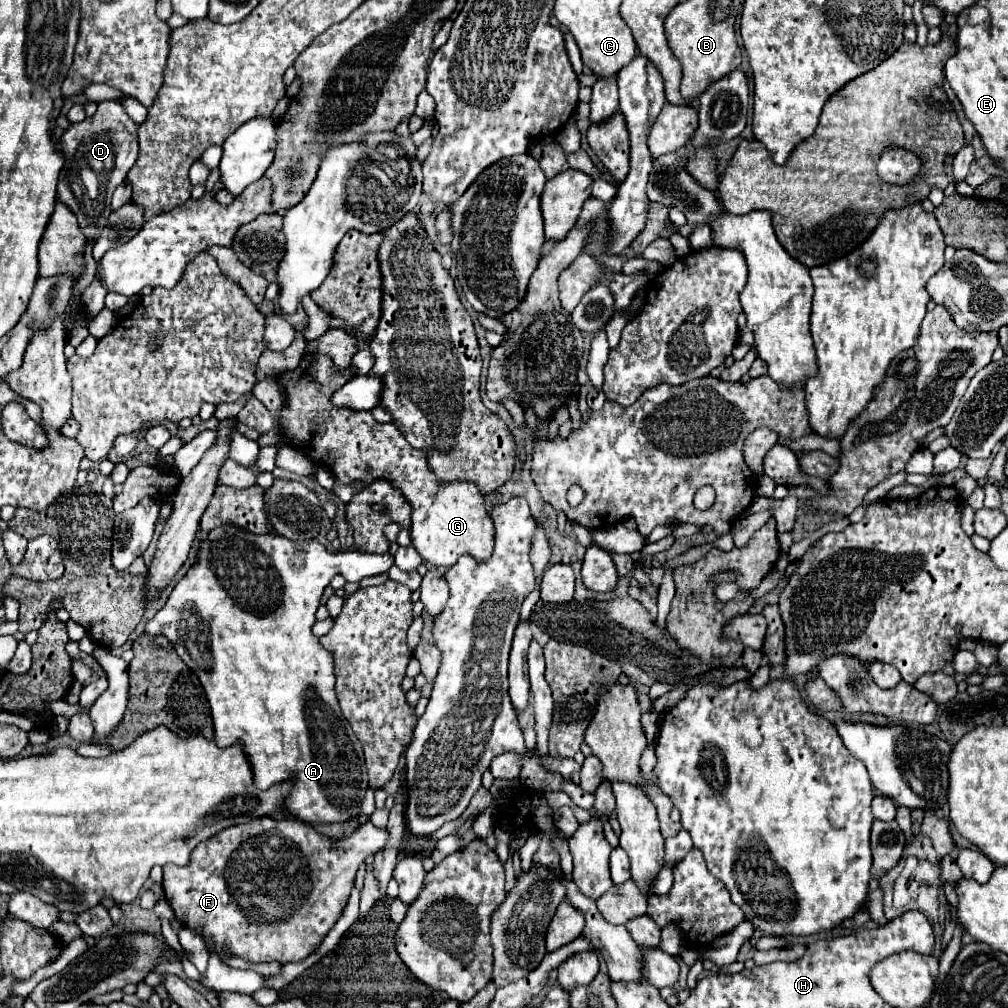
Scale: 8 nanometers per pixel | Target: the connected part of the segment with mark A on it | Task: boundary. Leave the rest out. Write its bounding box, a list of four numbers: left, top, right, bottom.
[145,525,393,823]

